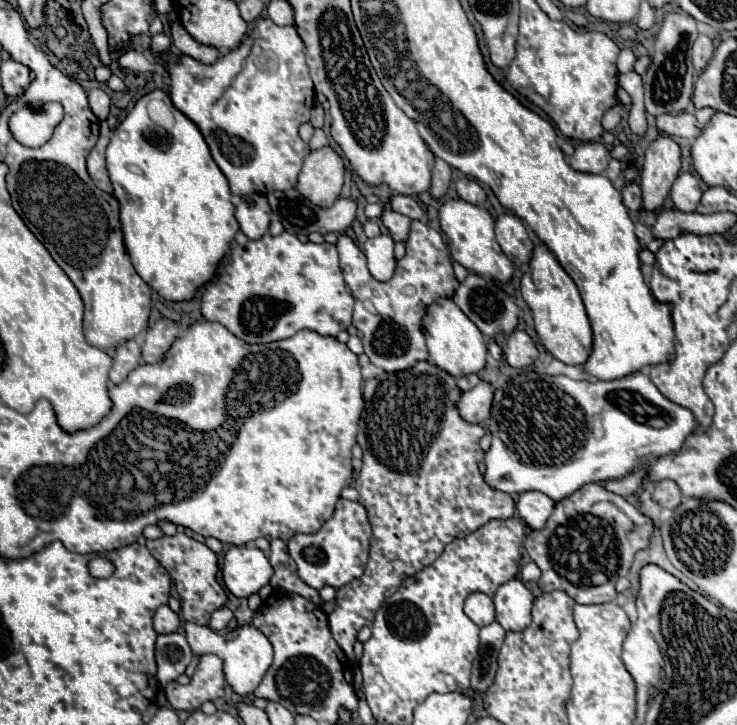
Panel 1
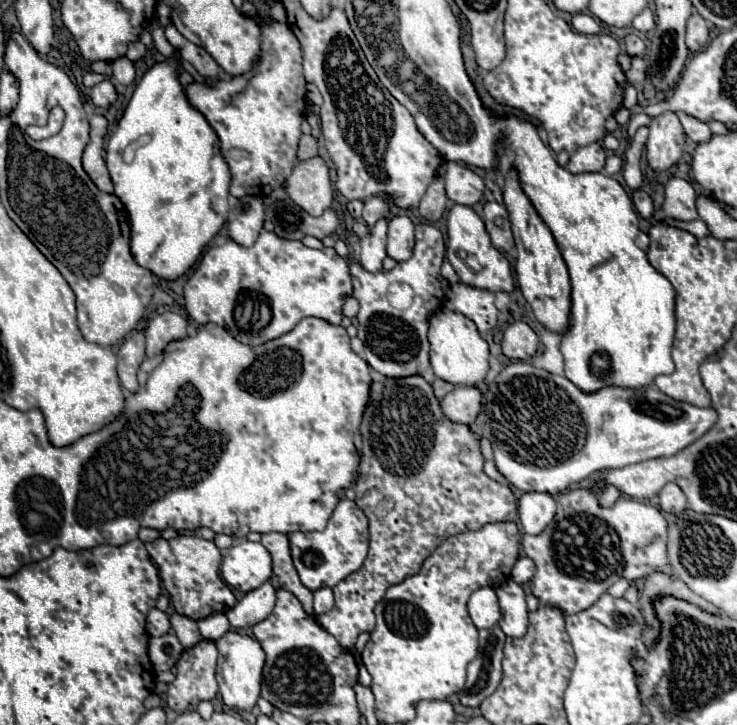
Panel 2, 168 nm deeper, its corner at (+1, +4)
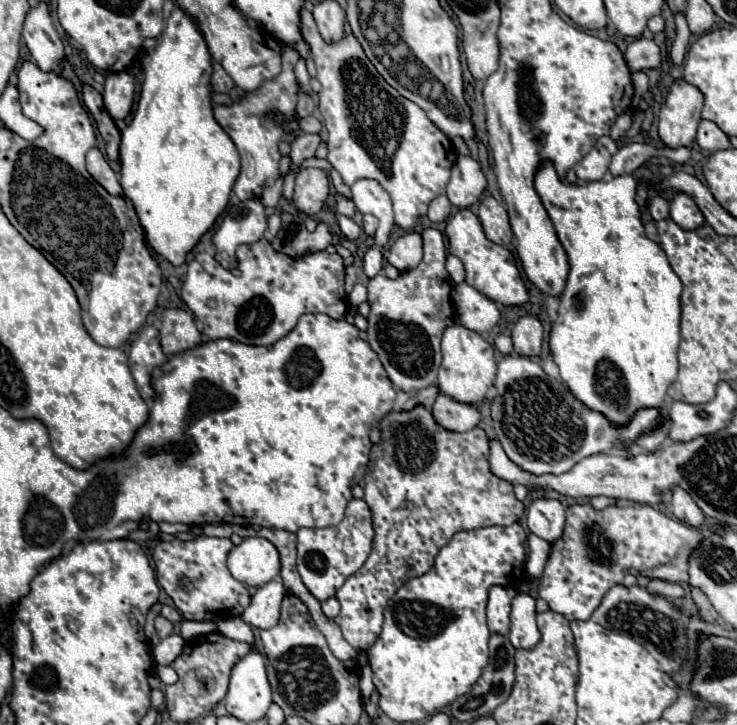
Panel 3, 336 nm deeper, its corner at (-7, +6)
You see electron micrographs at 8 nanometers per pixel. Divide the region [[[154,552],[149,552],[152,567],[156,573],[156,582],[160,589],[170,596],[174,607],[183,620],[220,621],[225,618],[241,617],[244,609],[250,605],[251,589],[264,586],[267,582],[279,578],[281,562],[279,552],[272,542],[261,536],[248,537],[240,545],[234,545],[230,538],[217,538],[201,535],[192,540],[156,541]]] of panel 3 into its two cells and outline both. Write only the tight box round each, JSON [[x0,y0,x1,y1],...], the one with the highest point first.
[[149,535,251,621],[227,536,281,589]]

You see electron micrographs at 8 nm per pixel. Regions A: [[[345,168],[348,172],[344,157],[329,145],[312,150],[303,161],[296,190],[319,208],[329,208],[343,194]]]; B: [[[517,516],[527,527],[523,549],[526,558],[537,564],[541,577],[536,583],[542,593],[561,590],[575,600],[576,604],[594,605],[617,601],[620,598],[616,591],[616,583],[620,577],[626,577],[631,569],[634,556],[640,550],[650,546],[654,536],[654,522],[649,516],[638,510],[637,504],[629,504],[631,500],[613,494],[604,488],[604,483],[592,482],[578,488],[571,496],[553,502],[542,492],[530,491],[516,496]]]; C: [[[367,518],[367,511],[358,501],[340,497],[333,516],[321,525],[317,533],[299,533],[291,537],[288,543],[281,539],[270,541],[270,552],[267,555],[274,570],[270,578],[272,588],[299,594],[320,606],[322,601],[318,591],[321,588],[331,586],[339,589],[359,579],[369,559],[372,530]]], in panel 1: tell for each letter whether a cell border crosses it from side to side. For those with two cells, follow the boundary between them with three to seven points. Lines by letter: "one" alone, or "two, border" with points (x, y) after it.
A: one
B: two, border (556, 503), (540, 529), (527, 530)
C: two, border (288, 543), (287, 550), (295, 564), (296, 573), (317, 591)

